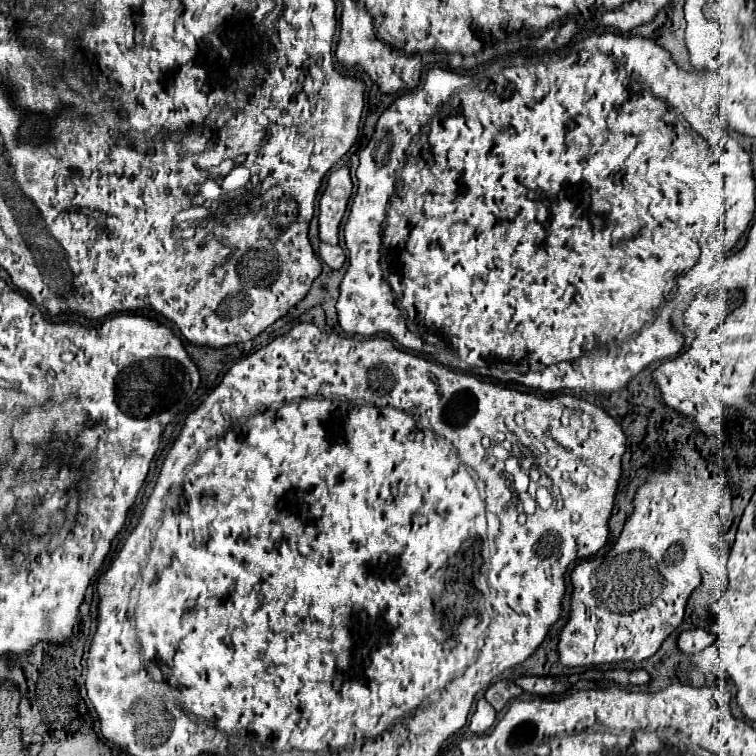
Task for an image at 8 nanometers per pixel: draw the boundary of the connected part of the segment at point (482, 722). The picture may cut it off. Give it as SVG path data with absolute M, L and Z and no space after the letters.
M480 700L476 706L476 712L470 720L470 732L472 734L484 734L496 720L496 710L492 704L488 704L486 700Z

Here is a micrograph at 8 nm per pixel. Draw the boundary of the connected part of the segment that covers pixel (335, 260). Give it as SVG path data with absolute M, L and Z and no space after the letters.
M320 244L320 258L332 268L332 270L338 270L338 268L342 268L342 264L344 264L344 252L342 252L342 248L340 246L330 246L330 244Z

